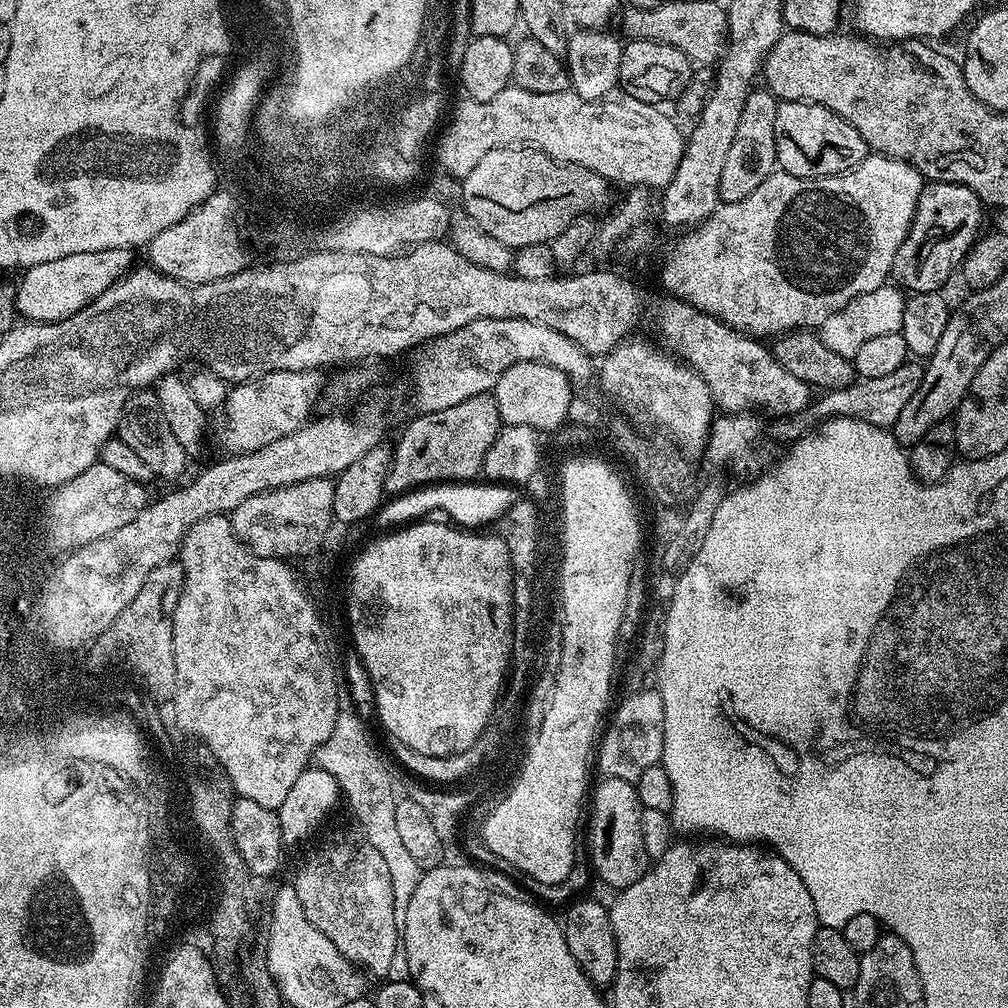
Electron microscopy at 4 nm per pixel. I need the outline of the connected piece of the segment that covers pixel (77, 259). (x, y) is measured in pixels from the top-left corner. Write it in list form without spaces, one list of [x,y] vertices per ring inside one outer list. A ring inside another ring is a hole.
[[[130,248],[98,250],[54,258],[54,262],[42,262],[27,269],[16,288],[16,311],[25,321],[37,324],[53,324],[70,318],[98,299],[111,284],[127,276],[134,264],[132,256],[134,252]]]

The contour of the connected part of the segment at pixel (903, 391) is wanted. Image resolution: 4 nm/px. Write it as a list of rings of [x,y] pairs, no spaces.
[[[909,360],[885,377],[872,379],[857,379],[848,387],[839,388],[836,391],[823,393],[818,400],[813,399],[806,407],[794,414],[773,417],[765,425],[765,437],[771,441],[791,444],[800,439],[804,434],[812,431],[822,423],[834,417],[856,417],[859,420],[870,422],[879,428],[890,428],[902,414],[903,407],[914,396],[924,377],[924,368],[921,363]]]

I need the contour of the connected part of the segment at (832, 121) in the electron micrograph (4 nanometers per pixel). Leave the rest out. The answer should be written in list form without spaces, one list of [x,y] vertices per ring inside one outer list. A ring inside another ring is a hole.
[[[782,100],[777,106],[774,123],[776,163],[779,171],[798,178],[837,176],[849,172],[870,155],[868,143],[838,114],[826,106],[809,104],[806,100]]]

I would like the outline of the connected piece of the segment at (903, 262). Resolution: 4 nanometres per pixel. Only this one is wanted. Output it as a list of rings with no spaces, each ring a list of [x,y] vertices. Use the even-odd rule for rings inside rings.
[[[941,180],[925,183],[910,230],[902,246],[898,246],[898,254],[894,254],[892,276],[895,283],[909,293],[941,291],[952,271],[963,265],[964,256],[981,235],[983,210],[978,194],[964,184]]]

